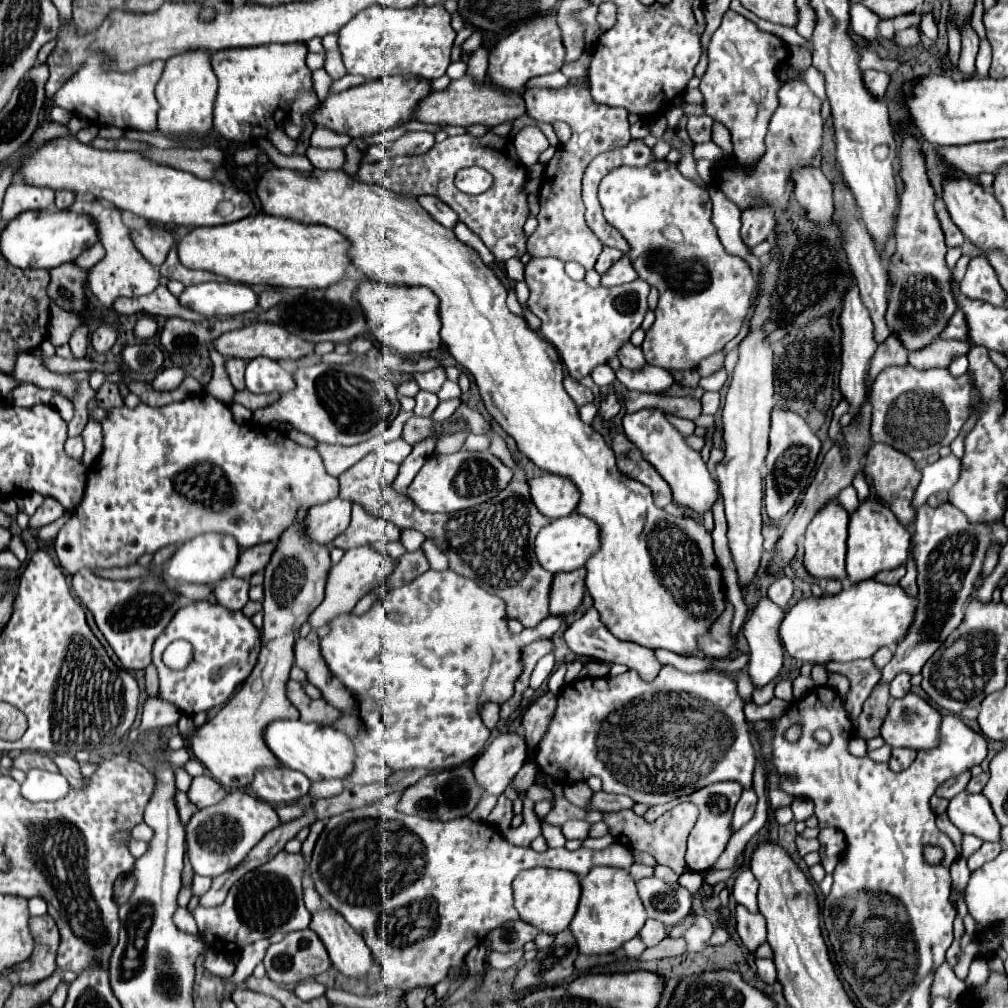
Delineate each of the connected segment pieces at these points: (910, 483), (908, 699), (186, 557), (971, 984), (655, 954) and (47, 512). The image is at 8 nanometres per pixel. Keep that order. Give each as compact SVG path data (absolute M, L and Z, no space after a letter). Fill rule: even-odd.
M872 444L872 448L866 454L864 472L866 472L866 480L870 484L872 496L882 500L882 504L896 514L896 518L900 520L902 526L910 528L912 520L916 516L916 508L912 506L912 498L914 498L914 492L916 492L920 478L922 478L922 472L916 468L914 460L904 456L902 452L898 452L896 448L888 446L888 444Z
M910 692L904 698L892 700L890 712L882 724L882 738L892 748L906 746L906 748L914 748L914 750L930 750L938 744L940 720L942 720L942 716L936 708L932 708L924 698Z
M200 534L176 548L168 564L164 566L164 576L176 582L190 582L190 584L212 584L222 580L238 562L238 544L232 536L224 534Z
M980 958L973 961L969 968L968 977L965 980L967 989L970 990L985 984L989 974L990 970L987 961Z
M686 918L684 922L676 924L672 930L670 930L670 938L666 938L664 942L652 946L652 948L646 948L644 954L640 958L624 958L626 962L648 962L648 960L656 960L656 958L672 958L672 956L680 956L686 952L686 942L684 938L680 938L684 934L684 930L690 926L690 918Z
M46 496L42 506L30 518L30 528L42 528L42 526L58 520L60 516L64 516L64 512L66 512L66 508L58 500L52 500L52 496Z

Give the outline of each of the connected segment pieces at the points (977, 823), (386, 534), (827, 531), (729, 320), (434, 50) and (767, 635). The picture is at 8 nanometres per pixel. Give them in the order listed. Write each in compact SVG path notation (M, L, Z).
M968 790L956 794L952 800L950 800L950 806L948 806L948 816L950 820L966 834L974 834L978 838L982 838L984 842L1000 842L1000 824L996 822L996 816L988 804L988 798L984 794L972 794Z
M354 504L350 526L340 536L336 536L336 540L332 540L332 544L336 548L350 550L350 548L372 544L378 540L386 540L386 542L400 540L400 528L396 528L396 524L392 524L380 516L368 514L360 504Z
M830 502L826 504L812 520L806 532L804 540L804 568L814 578L826 578L826 580L846 580L846 528L848 528L848 512L838 504Z
M660 160L642 168L620 166L604 176L598 188L598 198L604 206L606 220L614 228L618 228L620 234L632 246L628 256L638 276L646 280L650 286L656 286L660 292L660 300L654 310L656 320L648 328L646 338L642 342L646 362L650 366L660 366L670 372L694 370L700 360L722 350L738 334L750 310L750 296L756 288L750 266L742 258L732 256L724 250L716 234L716 228L710 222L712 202L708 192L704 192L692 180L686 180L676 170L676 164Z
M370 6L358 12L340 32L338 48L342 52L344 66L352 76L364 76L366 80L378 80L398 74L416 74L428 80L446 74L450 64L450 50L454 42L454 30L450 26L452 16L444 6L424 6L398 10L386 6Z
M764 598L744 624L744 636L750 644L748 674L756 686L768 684L782 670L782 646L778 636L782 618L784 610L780 610L772 600Z

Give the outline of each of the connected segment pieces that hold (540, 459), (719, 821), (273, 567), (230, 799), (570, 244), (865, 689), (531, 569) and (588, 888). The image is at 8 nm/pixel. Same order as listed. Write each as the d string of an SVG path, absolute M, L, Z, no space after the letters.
M270 168L270 170L266 170L264 174L258 176L256 194L258 194L258 200L260 200L262 210L264 210L266 214L276 214L276 216L284 216L284 218L296 218L298 222L306 222L306 224L324 224L324 226L330 226L330 228L338 230L340 234L344 234L344 236L350 240L350 244L352 244L352 248L350 248L350 252L348 252L350 258L352 258L352 264L354 264L358 270L362 270L368 278L372 278L372 280L376 280L376 282L382 282L382 284L396 284L396 286L426 286L426 288L430 288L430 290L440 298L440 318L442 318L440 336L442 336L444 344L448 346L448 352L454 356L454 360L456 360L460 366L464 366L464 368L474 376L474 380L476 380L476 384L478 384L478 390L480 390L480 396L482 396L484 406L486 406L486 410L490 412L490 416L492 416L492 418L494 418L494 420L496 420L496 422L514 438L514 440L516 440L518 450L520 450L522 454L526 454L540 470L548 470L548 472L552 472L552 474L562 474L562 476L570 478L570 480L578 486L578 490L580 490L580 504L578 504L576 512L580 512L580 514L592 518L592 520L600 526L600 540L602 540L602 546L600 546L600 550L586 562L586 572L588 572L588 574L586 574L586 588L588 588L590 596L594 598L594 608L600 612L600 620L602 620L602 622L606 624L606 628L608 628L614 636L618 636L620 640L632 640L632 642L642 644L642 646L652 648L652 650L664 648L664 650L670 650L670 652L674 652L674 654L678 654L678 656L694 656L694 654L700 650L700 642L698 642L700 636L706 636L706 634L710 632L710 626L716 622L716 618L720 616L720 612L724 612L724 608L726 608L726 594L724 594L724 582L722 582L722 568L718 566L718 558L716 558L716 552L714 552L714 546L712 546L712 536L710 536L710 532L704 528L702 522L694 520L692 516L678 518L678 522L676 522L674 516L670 516L668 512L656 508L654 496L652 496L652 492L650 492L644 484L640 484L640 482L636 482L636 480L632 480L632 478L628 478L628 476L624 476L624 474L618 472L618 468L616 468L616 458L614 458L612 448L604 442L604 438L602 438L590 424L584 424L584 422L580 420L578 408L576 408L574 400L566 394L566 390L564 390L564 386L562 386L562 380L564 380L564 366L562 366L562 362L560 362L560 356L558 356L556 348L554 348L550 342L546 342L538 332L532 332L530 326L528 326L528 322L526 322L524 318L520 318L520 316L516 316L516 314L512 314L512 312L508 310L508 306L506 306L506 288L504 288L504 284L498 280L498 276L494 274L494 270L492 270L490 266L486 266L486 264L480 260L480 256L478 256L472 248L460 244L460 240L456 240L456 236L454 236L452 230L448 230L448 228L444 228L442 224L438 224L438 222L436 222L436 220L418 204L418 200L416 200L414 196L400 196L400 194L396 194L396 192L388 192L386 188L380 188L378 184L360 184L354 176L346 174L344 170L318 170L318 168L316 168L316 170L312 170L310 174L304 174L304 172L290 170L290 168Z
M736 782L710 784L710 786L700 788L700 790L692 792L692 794L688 794L688 796L680 796L680 798L676 798L676 800L672 800L672 802L668 802L668 804L650 806L650 808L646 810L646 814L644 814L644 820L654 822L658 816L662 816L664 812L672 810L676 804L680 804L680 802L690 802L690 800L692 800L692 804L696 804L696 806L698 806L700 814L698 814L698 822L696 822L696 826L692 828L690 838L688 838L686 864L688 864L688 868L690 868L690 870L694 870L694 872L702 872L702 870L710 868L710 866L718 860L718 856L724 852L724 848L726 848L726 844L728 844L730 836L732 836L732 834L730 834L730 820L732 820L734 806L736 806L736 802L738 802L738 798L740 798L740 792L742 792L742 790L744 790L744 788L740 788L740 784L736 784Z
M298 508L294 524L290 524L278 538L276 550L264 570L262 650L252 674L232 696L232 700L192 738L194 756L224 788L246 788L250 786L258 768L278 766L276 756L268 750L262 738L264 724L270 724L278 718L298 718L296 706L286 696L290 668L294 666L294 642L300 626L322 604L328 572L332 566L330 546L316 544L306 536L306 512L308 508Z
M230 792L220 804L198 810L186 826L186 850L194 872L214 878L238 866L246 854L280 824L276 810L268 802L256 800L246 792Z
M578 78L570 80L568 86L560 90L540 90L532 88L524 92L526 112L536 122L553 124L555 121L566 122L572 128L572 138L558 146L554 158L545 165L536 163L528 168L528 180L540 178L540 214L536 232L528 238L528 254L530 256L554 256L562 262L574 260L580 262L586 270L594 268L594 262L602 250L600 240L588 228L584 220L584 202L582 202L582 174L586 166L602 152L608 152L618 146L626 146L630 142L628 132L628 112L624 108L600 106L590 96L590 86L586 82L578 82Z
M854 660L848 664L832 662L832 664L826 664L826 668L830 672L844 674L850 680L850 692L844 698L844 706L850 720L856 720L860 716L864 700L870 696L872 688L878 684L880 672L874 668L872 660Z
M514 478L496 498L454 514L426 514L410 498L392 494L390 514L404 516L404 528L414 528L424 534L430 532L430 536L434 528L436 546L448 556L452 570L500 596L508 606L508 618L516 618L524 626L534 628L550 616L548 600L554 574L540 568L534 552L536 534L550 520L532 504L528 482Z
M592 868L588 876L582 878L582 896L574 920L570 922L570 932L576 938L580 954L598 956L612 954L622 948L624 942L638 936L646 922L646 910L636 892L636 884L626 870L620 868Z

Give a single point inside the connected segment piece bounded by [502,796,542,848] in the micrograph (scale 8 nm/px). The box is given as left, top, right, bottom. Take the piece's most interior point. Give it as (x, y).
(529, 829)

